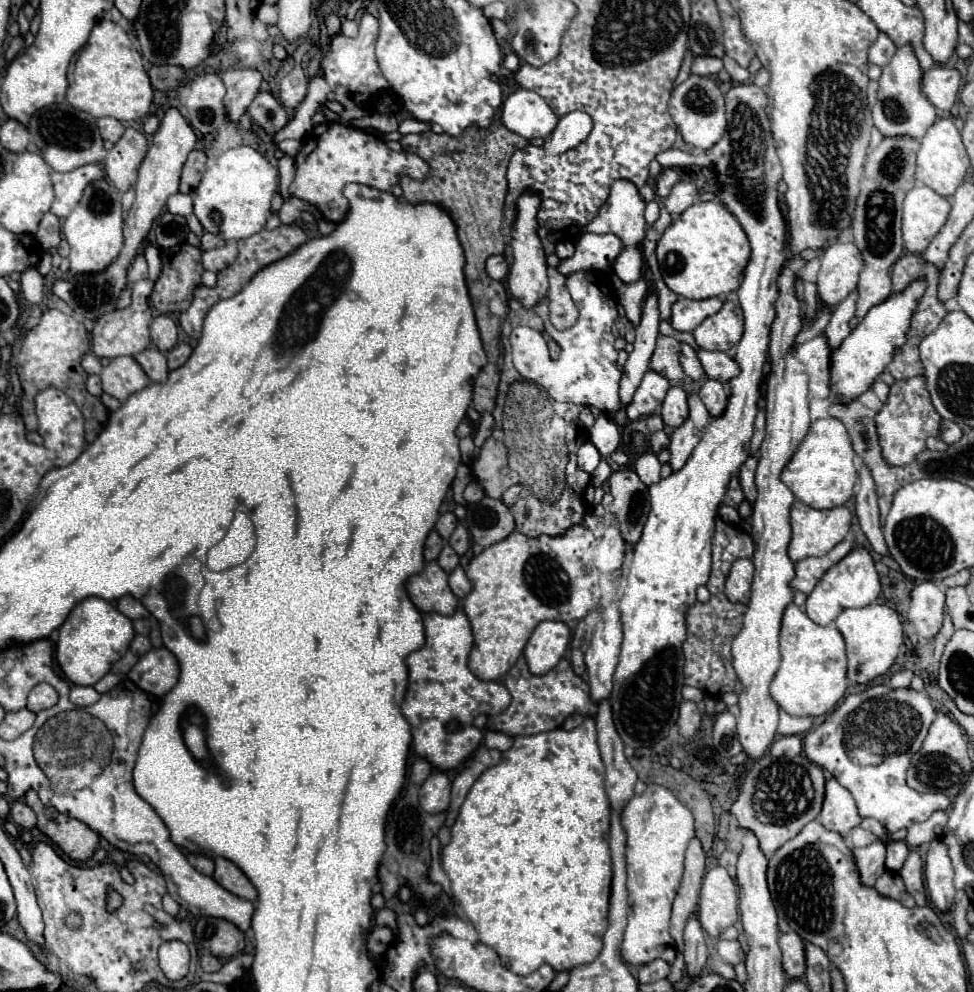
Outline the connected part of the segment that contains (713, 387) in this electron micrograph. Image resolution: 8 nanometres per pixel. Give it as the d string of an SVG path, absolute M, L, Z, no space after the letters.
M707 379L701 385L699 397L711 415L721 415L723 407L727 407L727 391L725 391L723 383L719 383L715 379Z

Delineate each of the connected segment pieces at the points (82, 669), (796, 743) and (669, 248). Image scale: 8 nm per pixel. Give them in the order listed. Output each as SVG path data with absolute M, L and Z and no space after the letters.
M87 597L69 613L65 623L61 625L55 657L64 677L70 683L93 686L111 669L115 661L119 661L125 655L133 637L135 631L129 617L119 613L105 599Z
M791 735L791 737L777 737L773 741L769 753L773 757L795 757L795 755L801 753L801 749L803 749L801 739L795 737L795 735Z
M715 201L695 203L685 209L657 243L657 259L667 287L687 299L709 299L737 291L739 275L751 255L749 239L739 221Z

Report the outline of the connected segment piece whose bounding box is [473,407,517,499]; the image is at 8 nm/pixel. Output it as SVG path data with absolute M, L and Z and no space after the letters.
M499 407L495 409L495 419L497 419L497 423L493 427L491 437L483 443L483 447L479 449L479 453L475 457L473 475L485 489L485 495L501 499L503 491L507 487L515 485L517 481L511 481L511 479L515 479L515 475L507 467L507 447L503 445Z

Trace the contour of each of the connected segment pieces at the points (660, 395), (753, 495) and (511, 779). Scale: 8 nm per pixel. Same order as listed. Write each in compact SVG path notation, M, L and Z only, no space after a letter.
M647 371L639 389L635 391L633 395L633 401L627 405L627 417L631 421L639 419L641 415L651 415L651 413L657 413L659 407L661 407L661 401L665 399L667 395L667 389L669 389L669 381L663 379L663 375L655 373L655 371Z
M749 457L741 471L739 471L739 481L741 481L741 487L743 487L743 493L745 493L745 499L749 503L753 503L757 499L757 487L755 487L755 469L757 469L757 463L759 459L757 457Z
M587 717L583 725L575 727L573 731L553 729L537 735L515 737L513 747L501 753L501 761L495 767L489 767L481 773L481 777L473 783L471 791L467 793L461 809L459 819L455 819L451 827L451 841L441 851L441 865L447 877L451 879L453 897L459 901L461 909L465 911L469 923L475 927L479 941L491 949L495 949L501 957L503 967L515 971L515 975L529 975L537 971L543 963L549 963L555 971L573 969L583 963L591 963L597 959L603 943L603 931L607 929L607 915L609 915L609 895L611 895L611 853L609 853L609 817L611 805L603 787L605 765L599 755L597 747L597 733L595 733L595 719Z

